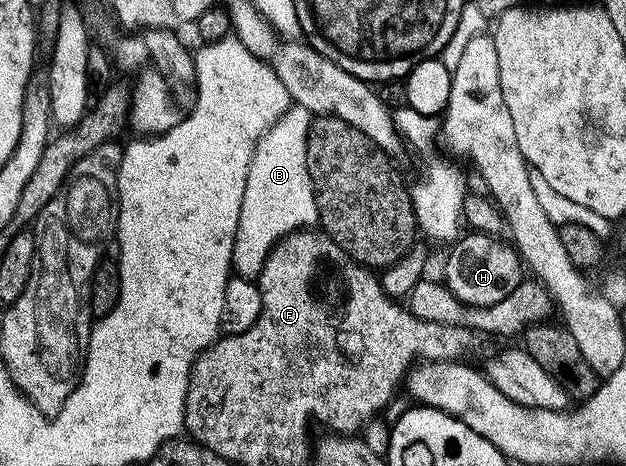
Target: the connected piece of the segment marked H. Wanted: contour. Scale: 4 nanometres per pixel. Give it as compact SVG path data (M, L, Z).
M476 232L466 234L450 247L452 250L445 262L444 285L467 306L488 307L489 304L505 300L523 281L523 265L518 251L512 245L500 244L500 239L492 235Z

